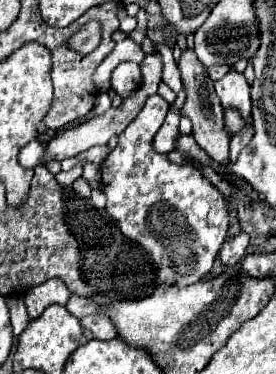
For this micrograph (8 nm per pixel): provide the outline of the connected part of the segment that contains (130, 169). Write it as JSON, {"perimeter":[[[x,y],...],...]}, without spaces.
{"perimeter":[[[149,96],[143,110],[137,118],[119,134],[119,144],[111,150],[107,160],[101,164],[101,188],[107,196],[107,214],[119,224],[123,236],[135,240],[145,248],[155,264],[155,280],[157,286],[175,286],[183,288],[195,282],[201,282],[209,276],[211,266],[217,258],[221,244],[225,242],[229,228],[229,212],[227,200],[223,194],[201,174],[199,168],[191,164],[171,164],[165,154],[157,154],[151,148],[151,140],[161,128],[169,104],[161,96]]]}

